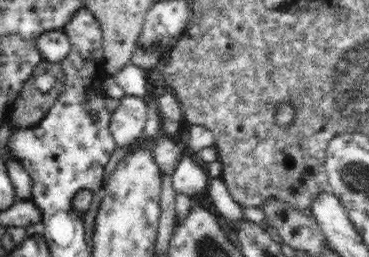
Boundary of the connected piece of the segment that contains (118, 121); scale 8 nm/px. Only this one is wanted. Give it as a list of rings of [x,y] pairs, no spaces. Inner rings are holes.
[[[124,95],[120,105],[111,114],[110,133],[116,141],[116,146],[132,145],[146,126],[147,102],[142,97]]]

